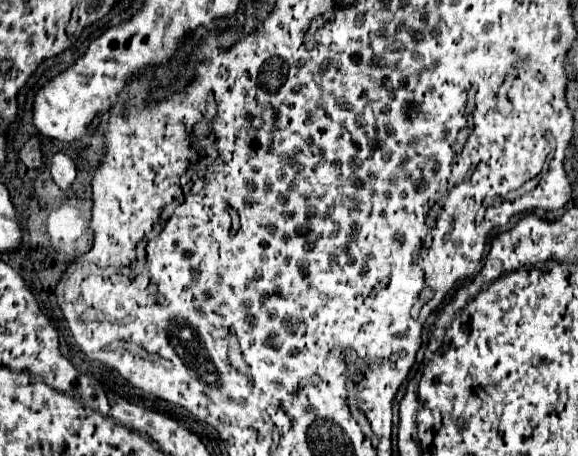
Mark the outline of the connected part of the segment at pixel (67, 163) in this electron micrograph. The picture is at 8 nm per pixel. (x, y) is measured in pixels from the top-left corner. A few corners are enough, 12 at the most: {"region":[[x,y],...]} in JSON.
{"region":[[55,154],[51,176],[61,190],[75,182],[75,164],[67,154]]}

